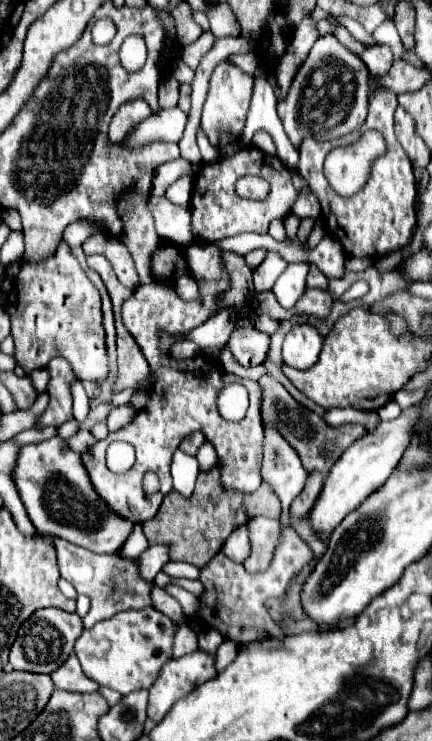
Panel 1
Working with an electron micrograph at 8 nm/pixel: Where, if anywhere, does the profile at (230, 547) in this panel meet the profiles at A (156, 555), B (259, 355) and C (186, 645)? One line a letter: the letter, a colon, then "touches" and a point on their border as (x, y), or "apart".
A: apart
B: apart
C: apart

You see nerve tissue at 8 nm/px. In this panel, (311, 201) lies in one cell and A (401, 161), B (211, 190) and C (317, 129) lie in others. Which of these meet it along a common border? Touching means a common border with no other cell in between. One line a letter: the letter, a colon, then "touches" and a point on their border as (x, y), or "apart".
A: touches (318, 200)
B: touches (294, 202)
C: apart

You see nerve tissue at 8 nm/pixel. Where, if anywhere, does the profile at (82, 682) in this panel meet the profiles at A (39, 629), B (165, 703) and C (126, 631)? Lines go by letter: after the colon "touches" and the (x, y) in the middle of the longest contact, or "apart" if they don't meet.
A: touches (61, 664)
B: apart
C: touches (83, 671)

